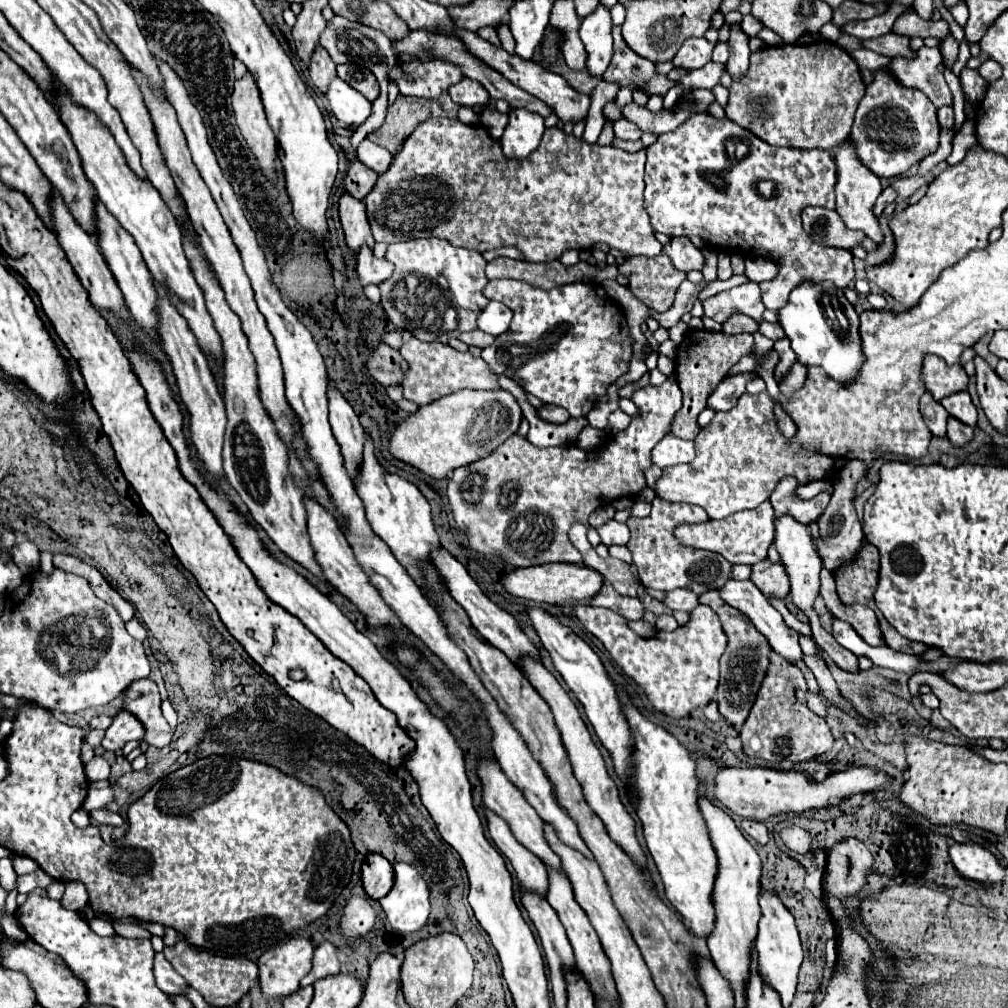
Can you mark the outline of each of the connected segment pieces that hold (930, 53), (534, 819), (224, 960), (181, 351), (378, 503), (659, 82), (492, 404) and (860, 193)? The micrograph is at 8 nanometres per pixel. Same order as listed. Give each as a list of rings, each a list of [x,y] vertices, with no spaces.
[[[921,47],[917,51],[917,59],[893,59],[887,69],[899,83],[905,87],[917,87],[929,99],[935,107],[951,105],[951,91],[943,79],[943,75],[937,71],[937,65],[941,63],[941,53],[937,47]]]
[[[483,759],[481,767],[479,767],[479,777],[483,783],[483,801],[485,807],[489,807],[491,811],[495,811],[501,819],[505,819],[511,827],[511,833],[515,835],[515,839],[527,847],[531,853],[535,853],[539,859],[543,859],[543,863],[551,869],[563,871],[561,865],[561,857],[551,849],[549,841],[545,839],[545,831],[543,831],[543,819],[535,813],[535,809],[525,801],[525,797],[519,793],[517,787],[513,787],[509,783],[509,779],[505,779],[505,773],[499,769],[499,763],[493,759]]]
[[[177,939],[177,943],[173,947],[165,947],[163,949],[165,959],[173,965],[173,969],[193,987],[197,989],[203,999],[211,1005],[211,1007],[227,1007],[227,1005],[235,1005],[237,999],[241,999],[243,995],[249,993],[251,985],[257,981],[257,963],[249,961],[245,956],[220,956],[209,953],[205,949],[193,947],[189,945],[185,939]]]
[[[157,287],[161,293],[161,343],[163,349],[167,353],[167,357],[171,359],[175,377],[177,377],[177,385],[179,385],[179,393],[181,399],[189,411],[189,425],[191,425],[191,441],[197,449],[197,457],[203,463],[203,467],[207,469],[207,473],[211,477],[215,477],[217,481],[225,479],[225,471],[223,471],[223,441],[225,441],[225,427],[227,427],[227,415],[225,415],[225,403],[217,391],[213,373],[209,369],[209,363],[205,359],[205,355],[201,355],[201,349],[197,347],[197,341],[193,339],[193,333],[189,331],[189,327],[185,327],[185,319],[181,319],[181,315],[177,315],[177,309],[169,303],[167,293]]]
[[[365,433],[365,449],[363,449],[363,461],[357,467],[355,475],[355,491],[361,497],[367,521],[371,523],[371,529],[391,547],[397,561],[407,569],[407,573],[413,577],[417,585],[425,585],[425,571],[421,567],[421,561],[429,561],[429,553],[433,547],[439,547],[439,537],[433,527],[431,519],[431,507],[423,493],[407,479],[389,473],[379,459],[375,457],[375,445],[369,433]]]
[[[621,25],[613,27],[613,59],[603,73],[605,81],[617,81],[623,87],[643,87],[649,95],[659,93],[665,95],[667,89],[675,85],[675,81],[669,81],[663,75],[655,73],[655,65],[649,59],[643,59],[635,51],[629,51],[625,45],[625,39],[621,35]]]
[[[461,389],[429,405],[423,405],[413,415],[409,415],[391,435],[389,451],[393,457],[417,467],[435,479],[441,479],[447,477],[453,469],[489,455],[489,451],[497,449],[509,435],[519,429],[521,419],[521,407],[509,391]]]
[[[845,139],[841,145],[837,145],[837,151],[833,155],[835,165],[837,165],[837,183],[835,183],[835,193],[837,193],[837,213],[841,215],[841,219],[845,221],[845,225],[849,229],[861,229],[871,241],[879,243],[883,239],[877,217],[873,215],[873,203],[877,199],[877,195],[883,191],[881,187],[881,179],[871,171],[865,169],[865,165],[859,161],[857,157],[857,149],[855,143]]]

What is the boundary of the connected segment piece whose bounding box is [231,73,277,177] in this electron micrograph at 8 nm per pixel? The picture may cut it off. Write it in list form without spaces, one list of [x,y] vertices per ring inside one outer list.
[[[251,73],[243,75],[241,79],[235,81],[235,91],[233,91],[233,113],[237,119],[237,125],[251,147],[253,155],[257,155],[265,175],[273,177],[275,171],[275,155],[277,155],[277,143],[273,129],[265,117],[265,109],[261,103],[261,93],[257,89],[255,77]]]

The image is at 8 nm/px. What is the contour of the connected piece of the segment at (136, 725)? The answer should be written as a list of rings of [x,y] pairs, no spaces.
[[[121,709],[121,711],[113,717],[111,725],[107,727],[101,745],[103,745],[107,751],[119,751],[119,749],[123,749],[125,743],[129,743],[129,741],[139,741],[140,748],[143,753],[145,753],[148,744],[143,740],[143,737],[145,737],[145,729],[143,729],[141,721],[137,721],[129,711]]]

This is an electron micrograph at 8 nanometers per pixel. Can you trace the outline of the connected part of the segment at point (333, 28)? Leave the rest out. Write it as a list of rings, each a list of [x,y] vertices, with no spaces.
[[[333,17],[331,21],[327,21],[327,29],[321,33],[321,45],[327,49],[327,53],[331,55],[331,59],[335,63],[357,63],[361,67],[367,67],[379,81],[381,85],[381,97],[377,101],[373,101],[373,113],[371,117],[353,133],[351,137],[351,145],[357,147],[361,143],[361,139],[367,137],[369,131],[375,131],[377,125],[383,123],[385,119],[385,111],[387,111],[387,85],[389,85],[389,71],[391,67],[395,67],[397,63],[397,55],[395,55],[395,49],[393,49],[393,43],[381,33],[381,31],[375,31],[371,27],[365,27],[357,21],[349,21],[345,17]]]

